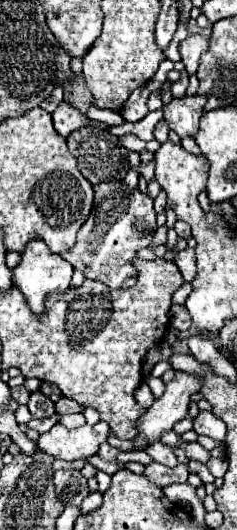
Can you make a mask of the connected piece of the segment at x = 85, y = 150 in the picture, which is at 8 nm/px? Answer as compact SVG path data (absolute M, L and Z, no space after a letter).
M82 127L74 133L68 135L68 149L70 153L78 159L78 169L80 173L92 183L108 183L108 181L122 181L130 169L128 163L128 151L120 145L118 137L104 131L104 129L96 129L96 127Z

